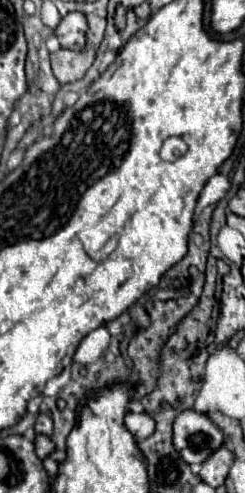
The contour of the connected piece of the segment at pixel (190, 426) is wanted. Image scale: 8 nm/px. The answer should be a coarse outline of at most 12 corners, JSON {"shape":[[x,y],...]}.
{"shape":[[196,410],[174,422],[174,448],[188,464],[202,464],[224,434]]}

